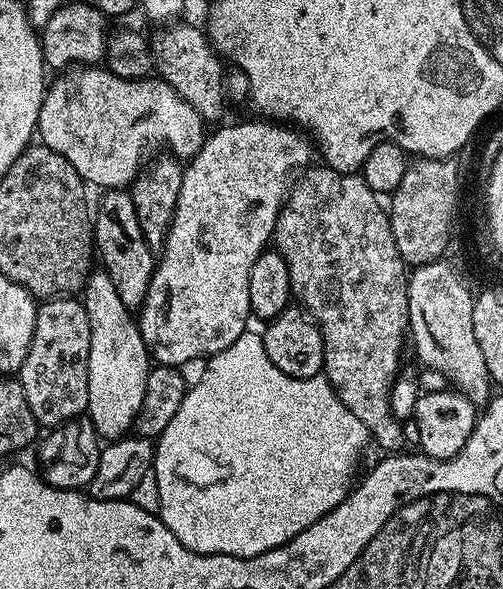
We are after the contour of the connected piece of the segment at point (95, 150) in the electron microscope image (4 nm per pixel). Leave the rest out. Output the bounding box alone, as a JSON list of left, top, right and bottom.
[38,66,206,190]

